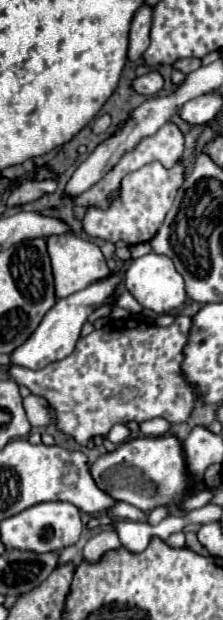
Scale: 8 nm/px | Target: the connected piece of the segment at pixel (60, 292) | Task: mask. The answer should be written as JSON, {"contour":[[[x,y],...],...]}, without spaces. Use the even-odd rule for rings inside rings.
{"contour":[[[67,232],[67,234],[47,238],[47,248],[51,250],[51,266],[53,266],[53,276],[55,276],[57,298],[71,296],[73,292],[79,292],[79,290],[87,288],[89,284],[109,276],[109,268],[105,264],[105,258],[103,258],[99,246],[89,240],[83,240],[75,234]]]}

